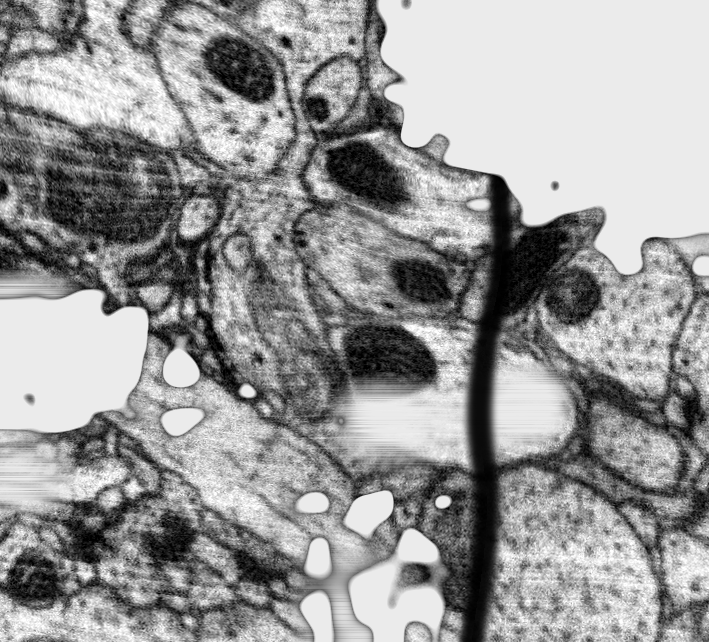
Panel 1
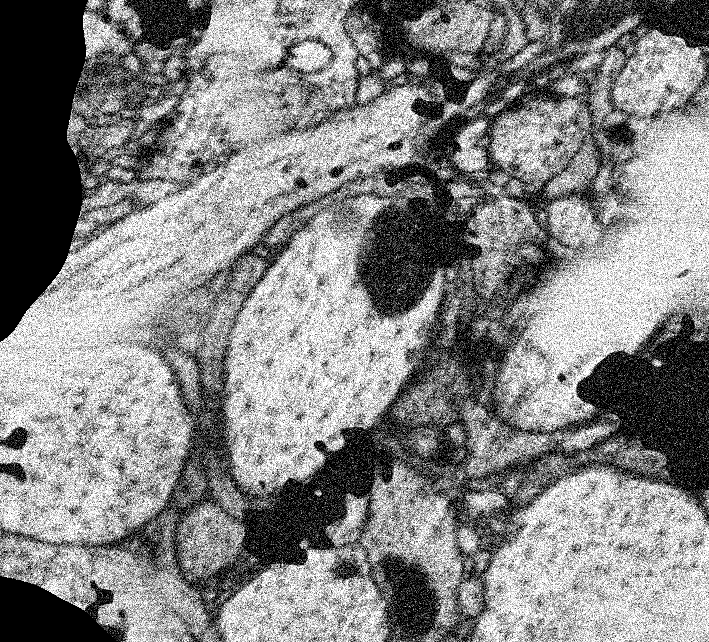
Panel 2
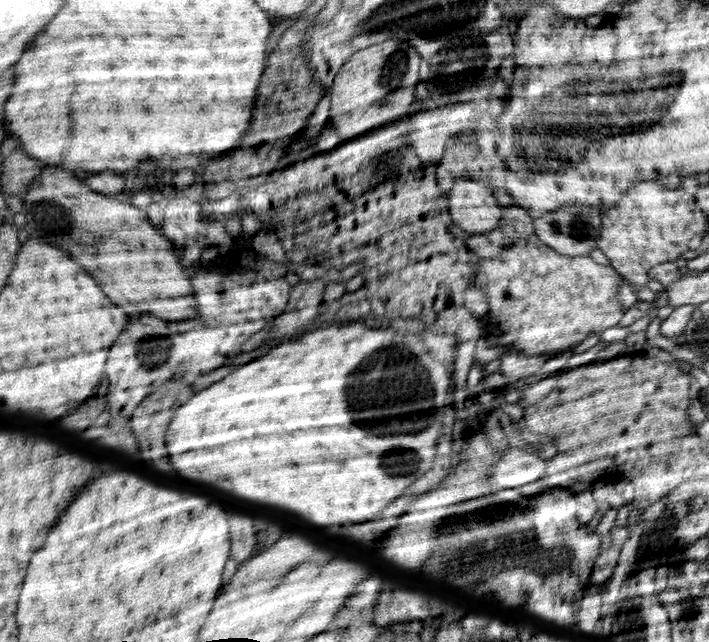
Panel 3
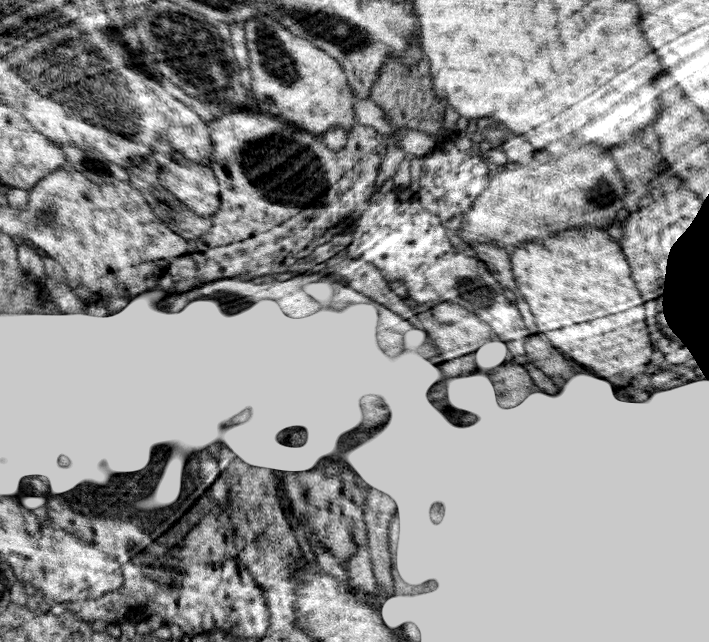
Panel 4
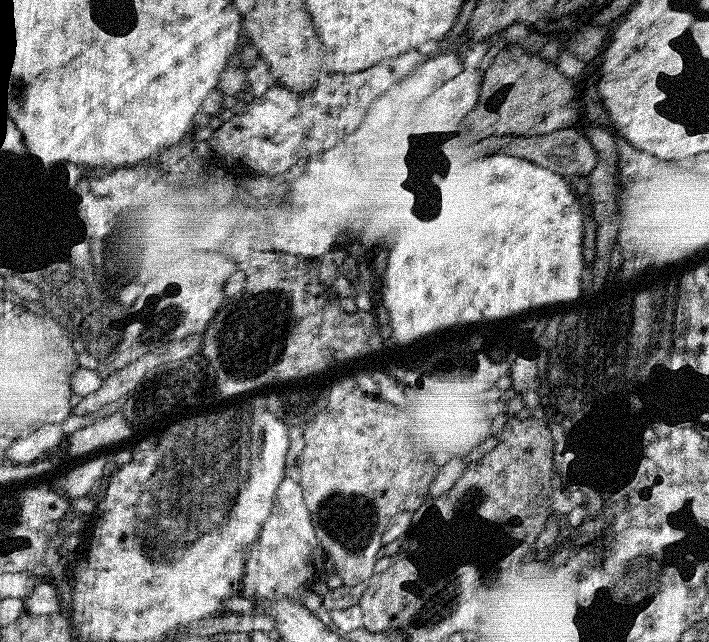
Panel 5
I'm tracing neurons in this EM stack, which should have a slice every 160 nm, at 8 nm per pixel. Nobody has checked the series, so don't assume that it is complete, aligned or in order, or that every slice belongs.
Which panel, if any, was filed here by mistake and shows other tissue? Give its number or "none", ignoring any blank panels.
none

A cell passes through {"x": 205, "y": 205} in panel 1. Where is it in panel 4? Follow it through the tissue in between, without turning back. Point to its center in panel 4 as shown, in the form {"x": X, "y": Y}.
{"x": 195, "y": 187}

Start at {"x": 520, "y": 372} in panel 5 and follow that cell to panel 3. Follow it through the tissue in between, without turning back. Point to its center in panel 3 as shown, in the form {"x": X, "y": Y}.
{"x": 515, "y": 469}

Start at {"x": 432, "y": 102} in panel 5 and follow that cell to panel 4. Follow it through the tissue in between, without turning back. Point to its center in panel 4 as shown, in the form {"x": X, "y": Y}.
{"x": 463, "y": 338}

